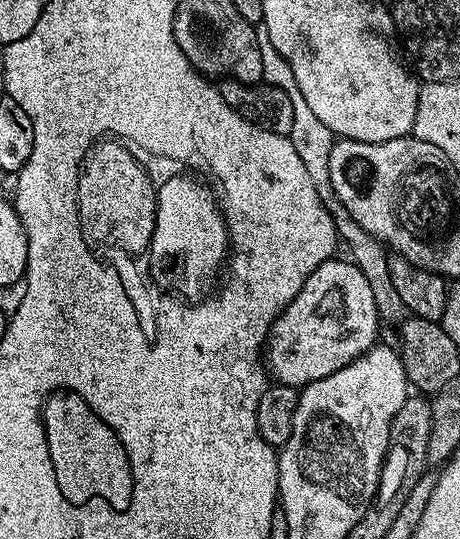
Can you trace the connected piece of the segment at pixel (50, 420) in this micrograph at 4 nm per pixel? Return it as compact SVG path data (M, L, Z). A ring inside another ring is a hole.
M51 391L44 400L42 408L46 445L50 449L50 461L54 461L54 477L58 477L58 489L71 503L88 503L92 499L101 499L109 503L111 510L124 513L132 506L132 470L126 457L126 449L120 443L114 429L107 427L86 405L86 401L73 391Z

